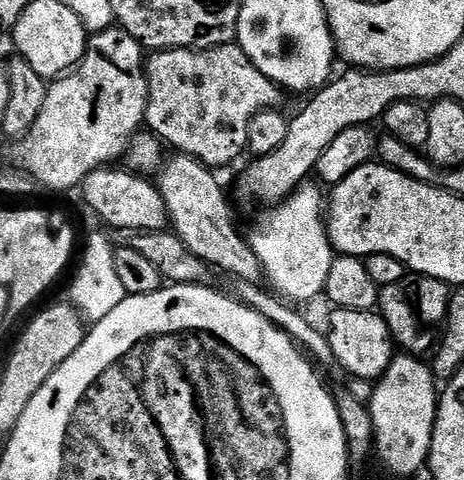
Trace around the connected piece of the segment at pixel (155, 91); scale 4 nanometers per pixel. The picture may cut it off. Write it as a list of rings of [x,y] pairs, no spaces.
[[[232,43],[222,45],[216,49],[160,49],[152,52],[146,58],[147,66],[147,115],[145,125],[150,132],[159,138],[160,142],[172,145],[172,150],[178,151],[184,157],[192,157],[195,161],[200,161],[202,165],[210,167],[212,170],[219,171],[222,165],[231,165],[239,156],[247,153],[247,132],[249,131],[249,123],[253,119],[253,115],[257,115],[266,109],[279,109],[281,103],[279,100],[285,97],[284,90],[275,85],[265,75],[261,75],[261,71],[257,71],[257,67],[245,55],[245,51],[240,49],[238,44]]]

